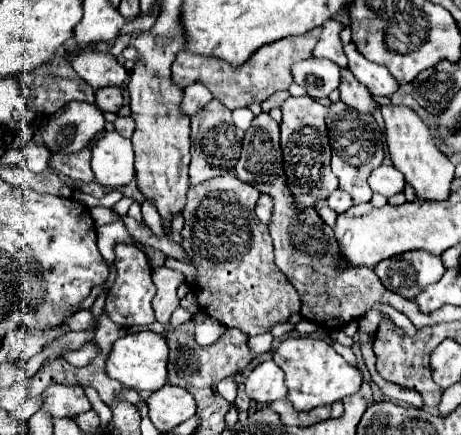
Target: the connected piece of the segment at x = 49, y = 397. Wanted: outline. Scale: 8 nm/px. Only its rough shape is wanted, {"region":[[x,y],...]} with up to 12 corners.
{"region":[[52,383],[44,407],[52,417],[74,417],[92,405],[78,385]]}

